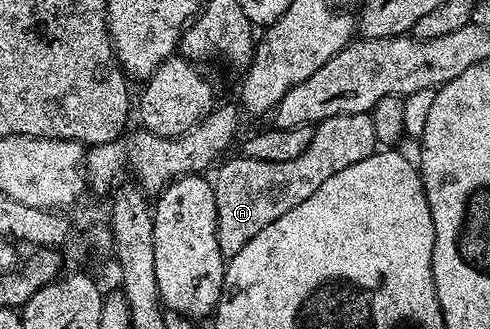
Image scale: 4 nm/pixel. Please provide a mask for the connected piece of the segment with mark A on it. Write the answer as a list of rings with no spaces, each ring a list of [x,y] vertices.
[[[353,113],[329,117],[325,122],[318,124],[313,133],[313,141],[309,141],[309,149],[305,149],[301,157],[293,157],[293,161],[274,163],[274,161],[238,157],[239,159],[228,158],[220,162],[213,175],[213,186],[217,201],[217,245],[223,256],[230,257],[245,249],[245,245],[249,245],[249,241],[253,241],[253,237],[257,237],[261,229],[265,229],[265,225],[273,225],[273,221],[277,221],[281,213],[289,213],[293,205],[301,205],[301,201],[313,197],[313,193],[317,193],[318,187],[323,182],[329,181],[333,173],[341,173],[341,169],[349,169],[349,165],[357,165],[357,161],[365,161],[365,157],[372,155],[376,147],[370,114]]]

